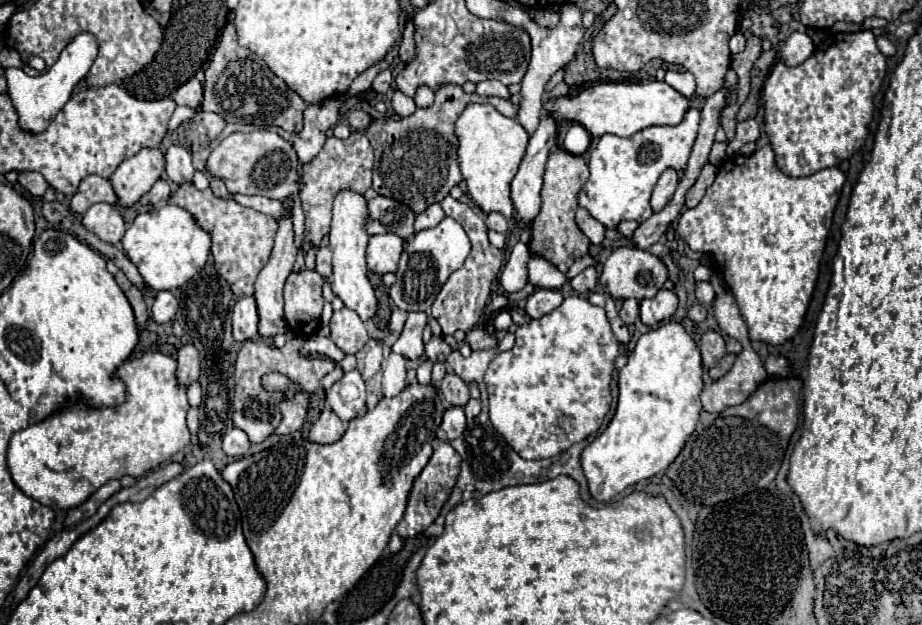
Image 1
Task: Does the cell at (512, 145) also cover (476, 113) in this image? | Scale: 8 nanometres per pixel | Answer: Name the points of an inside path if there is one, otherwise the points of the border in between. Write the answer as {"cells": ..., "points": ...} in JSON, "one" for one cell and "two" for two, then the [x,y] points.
{"cells":"one","points":[[498,140]]}

